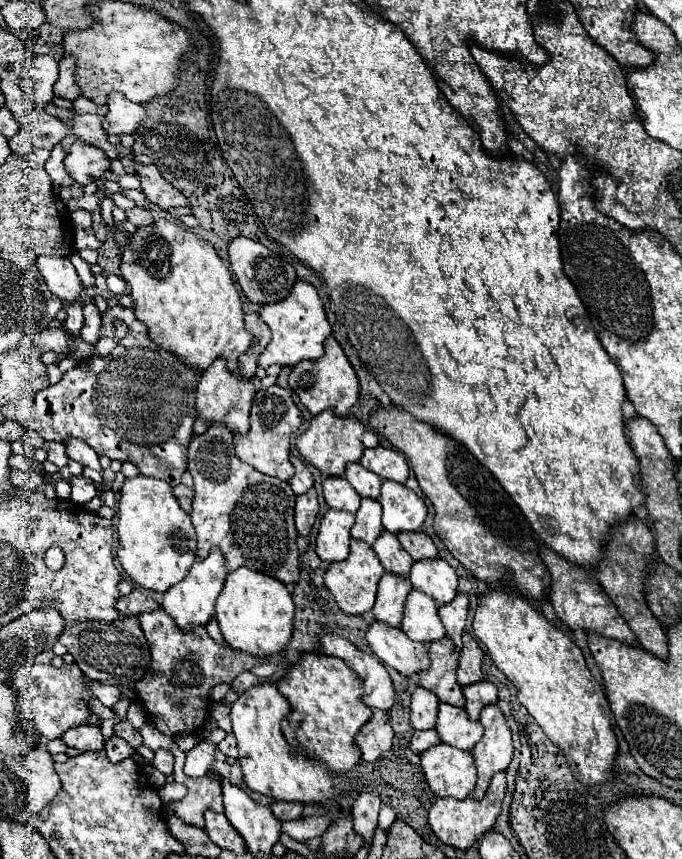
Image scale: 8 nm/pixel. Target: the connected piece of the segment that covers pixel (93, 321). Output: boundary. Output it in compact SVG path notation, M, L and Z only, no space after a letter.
M87 303L83 307L83 315L85 315L85 323L81 329L81 339L95 345L97 339L101 337L101 313L97 311L95 303Z

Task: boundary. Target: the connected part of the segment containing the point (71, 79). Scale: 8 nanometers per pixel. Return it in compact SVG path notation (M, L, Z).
M63 55L59 61L59 79L55 83L55 97L65 97L65 99L77 99L79 97L79 87L75 83L75 63L77 59L73 55Z

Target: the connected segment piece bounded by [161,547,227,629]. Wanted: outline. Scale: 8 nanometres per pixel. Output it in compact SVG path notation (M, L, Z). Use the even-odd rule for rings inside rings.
M213 547L205 559L195 561L191 565L189 573L179 583L175 583L173 587L169 587L169 591L165 591L165 597L161 603L163 611L171 615L181 629L187 629L189 625L207 625L207 621L215 613L215 601L223 589L225 577L227 577L225 555L221 555L219 547Z

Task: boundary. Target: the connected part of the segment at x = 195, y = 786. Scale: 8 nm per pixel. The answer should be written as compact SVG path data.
M183 763L175 765L173 771L175 781L187 785L189 793L181 799L181 801L171 801L167 803L175 815L199 829L205 829L203 823L203 813L215 811L215 813L223 813L223 795L221 795L221 783L217 779L209 779L209 777L187 777L183 775Z

